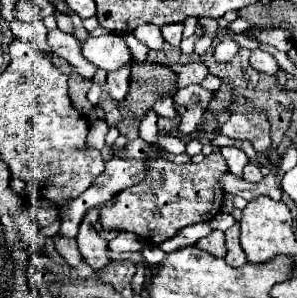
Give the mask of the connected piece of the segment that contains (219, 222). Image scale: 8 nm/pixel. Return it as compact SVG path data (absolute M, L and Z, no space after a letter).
M215 215L215 217L209 221L209 225L211 225L213 229L219 229L219 231L227 231L233 223L235 223L233 215Z

